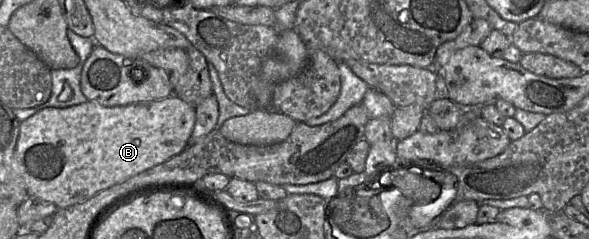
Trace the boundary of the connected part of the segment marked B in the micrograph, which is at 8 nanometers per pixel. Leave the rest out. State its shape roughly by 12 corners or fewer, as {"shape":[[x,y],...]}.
{"shape":[[173,94],[44,108],[16,169],[58,209],[180,154],[195,107]]}

